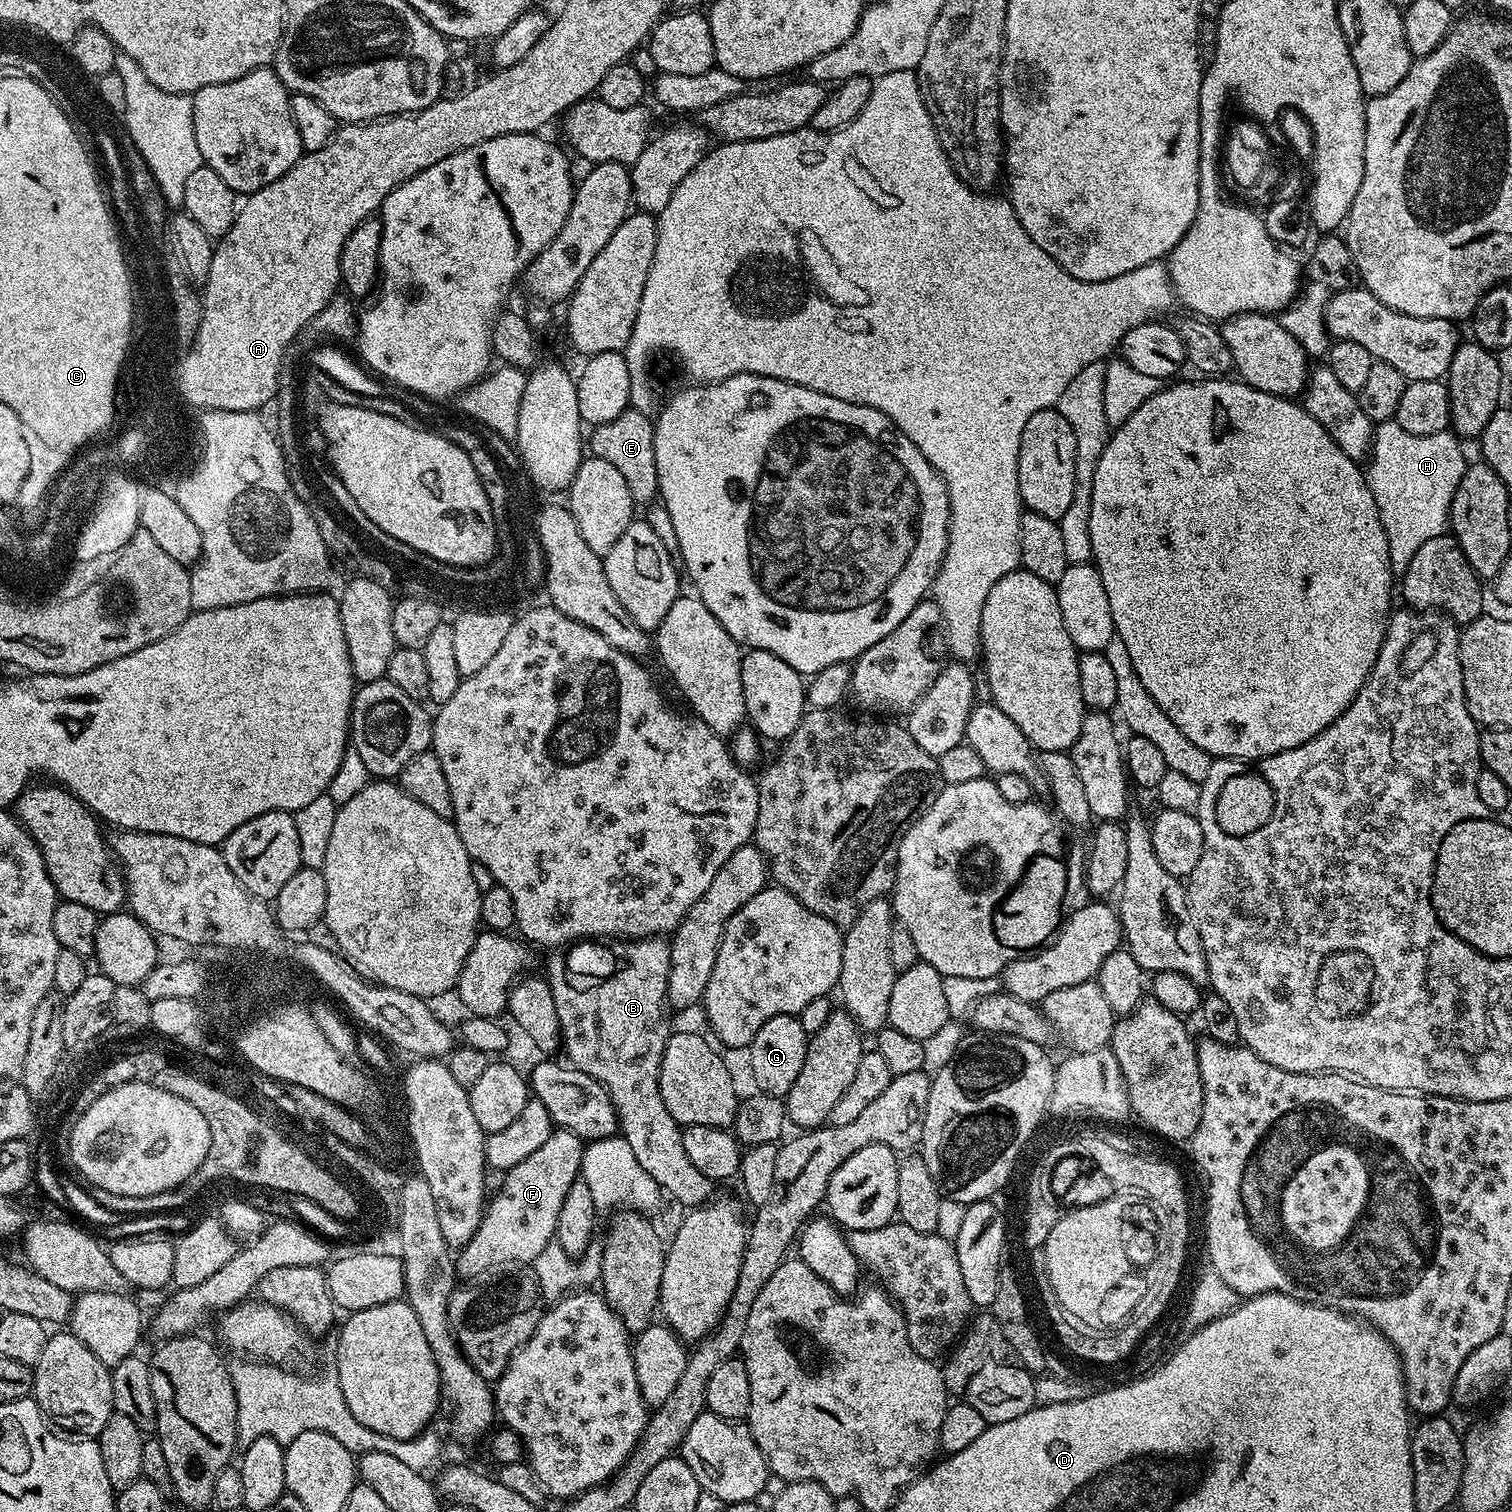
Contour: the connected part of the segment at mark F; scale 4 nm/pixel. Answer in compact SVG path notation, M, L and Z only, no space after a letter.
M553 1130L550 1138L546 1138L543 1146L538 1146L530 1158L518 1162L518 1166L509 1168L503 1173L504 1185L500 1188L500 1196L487 1201L484 1217L480 1220L474 1238L465 1248L459 1249L455 1257L456 1270L464 1278L480 1278L489 1271L491 1264L508 1264L507 1266L528 1266L533 1263L532 1254L542 1254L548 1244L553 1243L558 1226L558 1210L562 1208L562 1201L566 1198L566 1190L573 1181L580 1176L580 1167L584 1157L585 1141L563 1130Z

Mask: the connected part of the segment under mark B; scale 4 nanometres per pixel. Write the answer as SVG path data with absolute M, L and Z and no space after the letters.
M648 936L645 940L620 940L619 942L576 942L565 951L569 952L564 957L556 956L549 962L546 979L554 994L554 1010L558 1010L562 1052L568 1055L567 1063L573 1068L582 1070L582 1074L590 1074L590 1078L594 1078L604 1086L604 1089L608 1091L609 1098L612 1099L612 1104L616 1107L619 1135L623 1136L626 1142L630 1142L630 1150L634 1150L634 1158L638 1158L642 1170L646 1170L646 1174L650 1174L650 1178L654 1178L657 1186L667 1195L669 1192L678 1203L685 1204L685 1209L691 1210L701 1204L708 1203L713 1195L714 1182L710 1178L706 1178L706 1174L702 1174L700 1170L695 1169L690 1163L690 1158L686 1158L686 1154L682 1150L681 1125L677 1124L674 1118L670 1118L670 1110L666 1110L666 1102L662 1102L662 1094L660 1093L660 1063L670 1035L668 1016L664 1013L668 995L668 971L670 970L670 950L668 946L669 941L659 936Z

